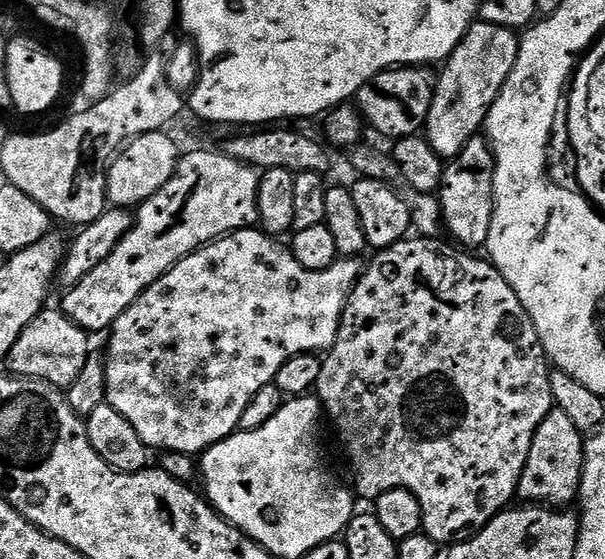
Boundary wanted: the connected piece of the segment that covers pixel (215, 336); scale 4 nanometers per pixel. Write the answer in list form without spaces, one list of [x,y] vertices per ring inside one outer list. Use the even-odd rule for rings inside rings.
[[[259,228],[236,230],[234,234],[227,234],[224,238],[210,242],[208,246],[193,251],[189,256],[182,258],[169,272],[165,272],[165,276],[161,276],[161,280],[153,283],[133,305],[125,308],[125,312],[121,312],[119,319],[111,325],[109,331],[111,339],[107,342],[107,350],[105,349],[107,363],[106,405],[117,408],[117,412],[121,412],[121,416],[125,416],[125,420],[129,420],[129,424],[133,424],[133,428],[137,428],[137,436],[141,436],[141,440],[148,448],[157,448],[159,452],[195,456],[195,446],[203,446],[208,450],[210,446],[217,445],[218,442],[239,430],[239,421],[249,400],[253,400],[253,396],[257,396],[257,392],[261,392],[261,388],[274,383],[277,372],[281,372],[281,364],[285,364],[289,358],[297,357],[298,354],[326,352],[337,340],[339,325],[343,319],[343,310],[347,307],[347,298],[351,295],[351,289],[359,281],[361,266],[358,265],[360,263],[355,260],[337,260],[324,270],[306,270],[301,268],[301,264],[297,264],[290,249],[284,243],[282,246],[279,242],[281,241],[278,237]],[[203,346],[215,346],[215,350],[219,350],[219,390],[215,390],[215,394],[219,394],[219,402],[215,402],[215,406],[211,406],[211,402],[207,402],[207,378],[203,378],[203,374],[199,374],[199,370],[203,370],[203,362],[199,362],[199,358],[203,358]]]

